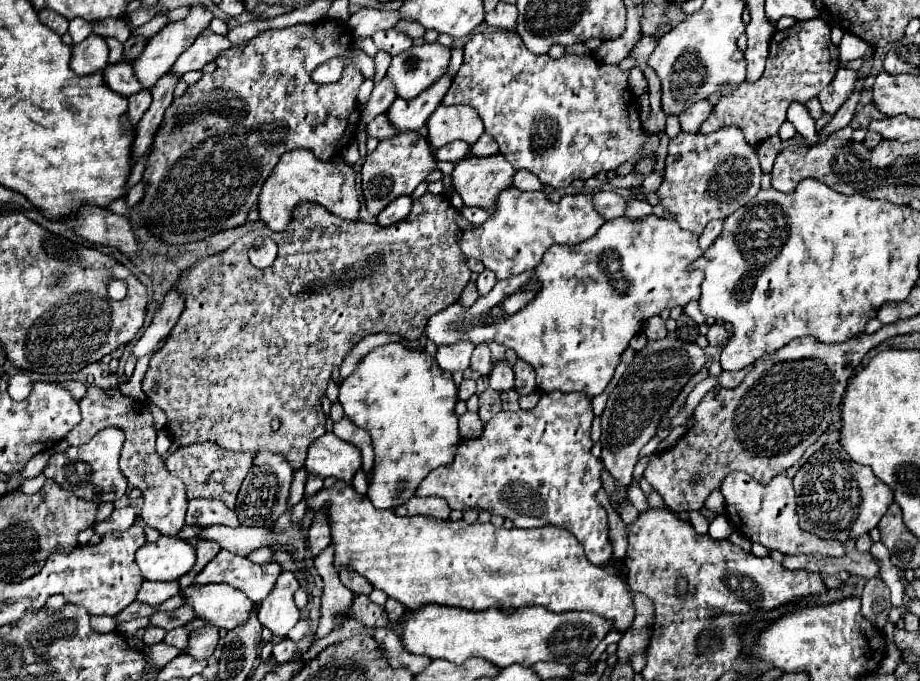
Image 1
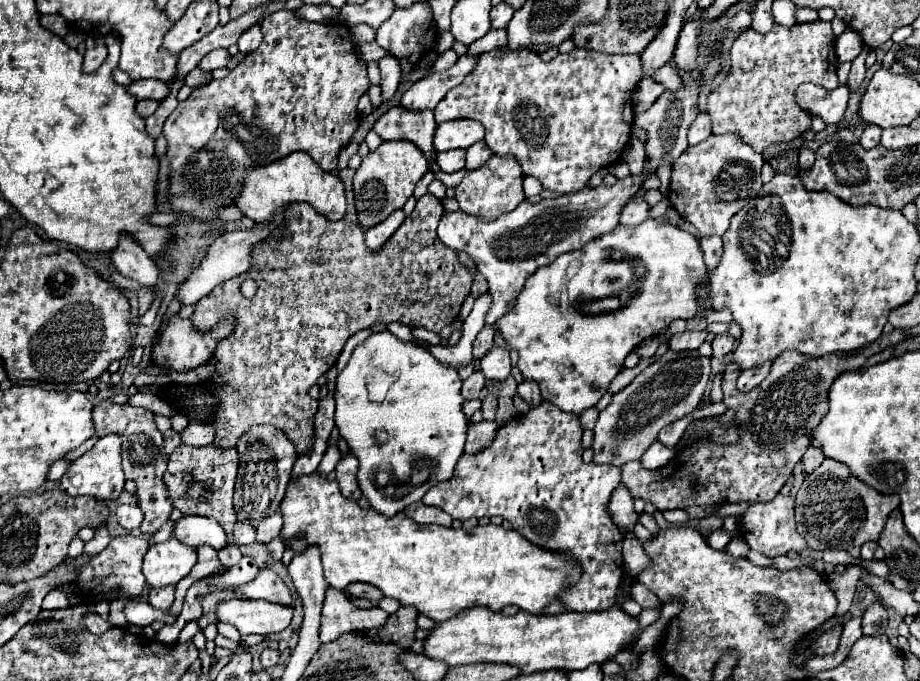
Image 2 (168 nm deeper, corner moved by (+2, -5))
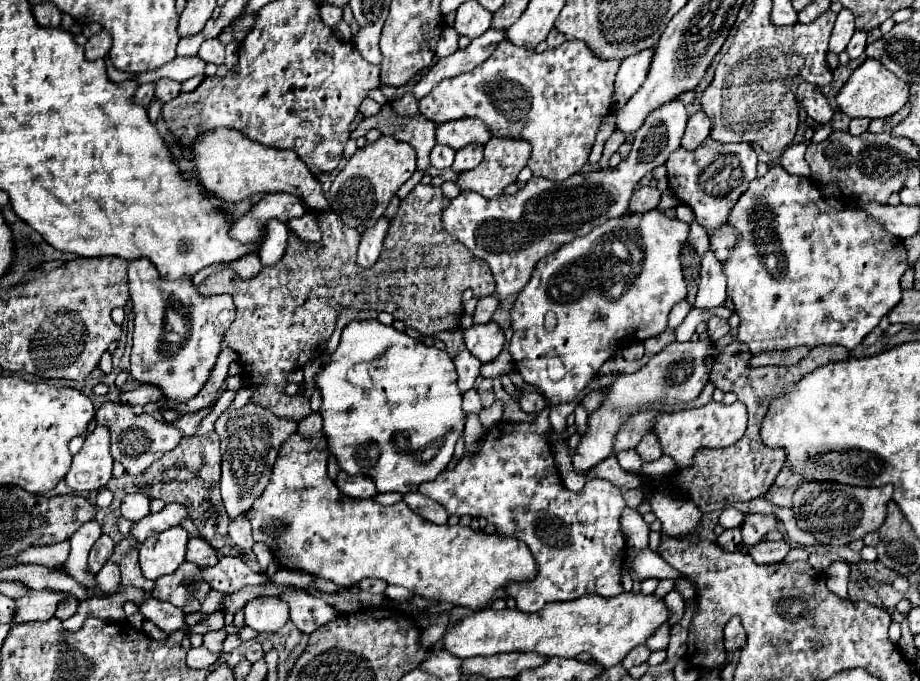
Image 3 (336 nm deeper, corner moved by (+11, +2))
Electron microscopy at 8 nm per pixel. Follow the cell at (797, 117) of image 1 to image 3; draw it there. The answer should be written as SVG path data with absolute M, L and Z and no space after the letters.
M793 144L793 146L789 146L789 148L781 154L779 162L781 162L781 166L783 166L787 172L791 172L791 174L801 174L801 176L809 178L811 168L809 168L809 164L807 164L805 158L803 158L805 148L807 148L807 144Z

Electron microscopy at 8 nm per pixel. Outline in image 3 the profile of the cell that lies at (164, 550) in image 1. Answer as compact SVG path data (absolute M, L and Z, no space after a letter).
M181 526L169 528L147 538L139 550L139 564L143 576L149 580L157 580L165 574L175 572L179 564L185 562L187 540L189 532L183 530Z

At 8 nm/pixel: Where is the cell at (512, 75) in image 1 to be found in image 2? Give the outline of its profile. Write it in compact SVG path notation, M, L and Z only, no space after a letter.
M496 49L478 55L476 67L466 79L448 91L448 95L436 105L436 123L468 117L476 119L486 129L486 145L494 155L512 155L524 175L536 177L546 191L566 195L580 191L586 181L600 169L616 163L630 141L630 129L634 121L632 93L642 79L642 59L636 55L606 55L588 49L574 49L572 53L558 55L552 61L542 61L538 53L530 49L508 51Z

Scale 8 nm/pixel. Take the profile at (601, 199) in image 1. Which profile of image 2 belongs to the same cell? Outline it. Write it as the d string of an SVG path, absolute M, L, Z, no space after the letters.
M636 195L624 205L624 209L620 213L620 223L626 227L634 227L648 219L648 209L650 209L648 203L640 195Z

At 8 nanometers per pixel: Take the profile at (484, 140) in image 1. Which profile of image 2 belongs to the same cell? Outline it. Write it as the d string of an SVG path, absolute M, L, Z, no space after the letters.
M478 141L478 143L474 143L472 147L468 147L466 169L478 169L478 167L482 167L490 157L492 157L492 151L486 147L486 143Z

